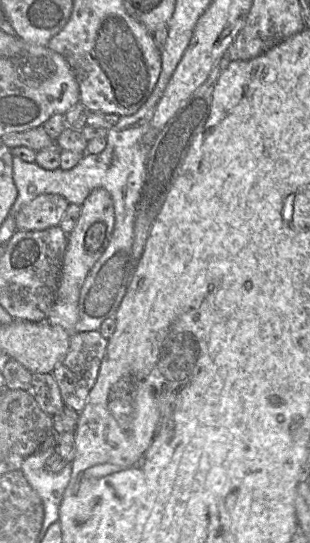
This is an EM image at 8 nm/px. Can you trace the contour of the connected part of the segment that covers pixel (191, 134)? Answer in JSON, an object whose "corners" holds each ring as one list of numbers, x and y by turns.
{"corners":[[224,54,214,65,205,82,184,101,175,115,167,122,155,138,146,161,146,173,140,198,135,209,133,226,134,240,132,251,134,258,139,261,149,236,150,230,161,210,168,193,179,173,189,147,198,132,204,127,211,110,212,96,219,77,228,67,231,60]]}

